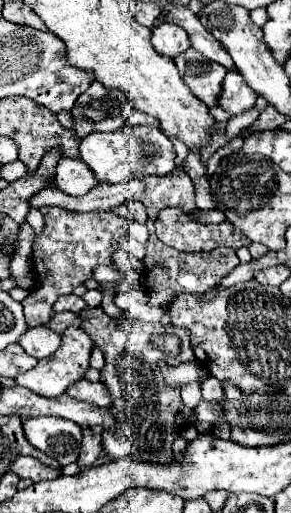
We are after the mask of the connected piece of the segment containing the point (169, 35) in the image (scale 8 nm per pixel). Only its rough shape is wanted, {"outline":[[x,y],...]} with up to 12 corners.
{"outline":[[173,23],[155,25],[151,43],[167,57],[189,49],[187,33]]}

